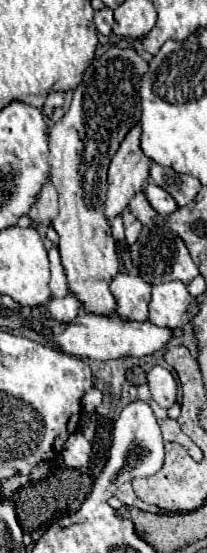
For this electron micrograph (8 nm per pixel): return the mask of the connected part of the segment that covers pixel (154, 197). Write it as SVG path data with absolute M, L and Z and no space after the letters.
M152 182L144 188L144 194L146 194L150 206L152 206L158 214L162 214L162 216L172 214L172 212L178 208L176 202L174 202L174 198L172 198L166 190L162 190L160 186L156 186L156 184L152 184Z

